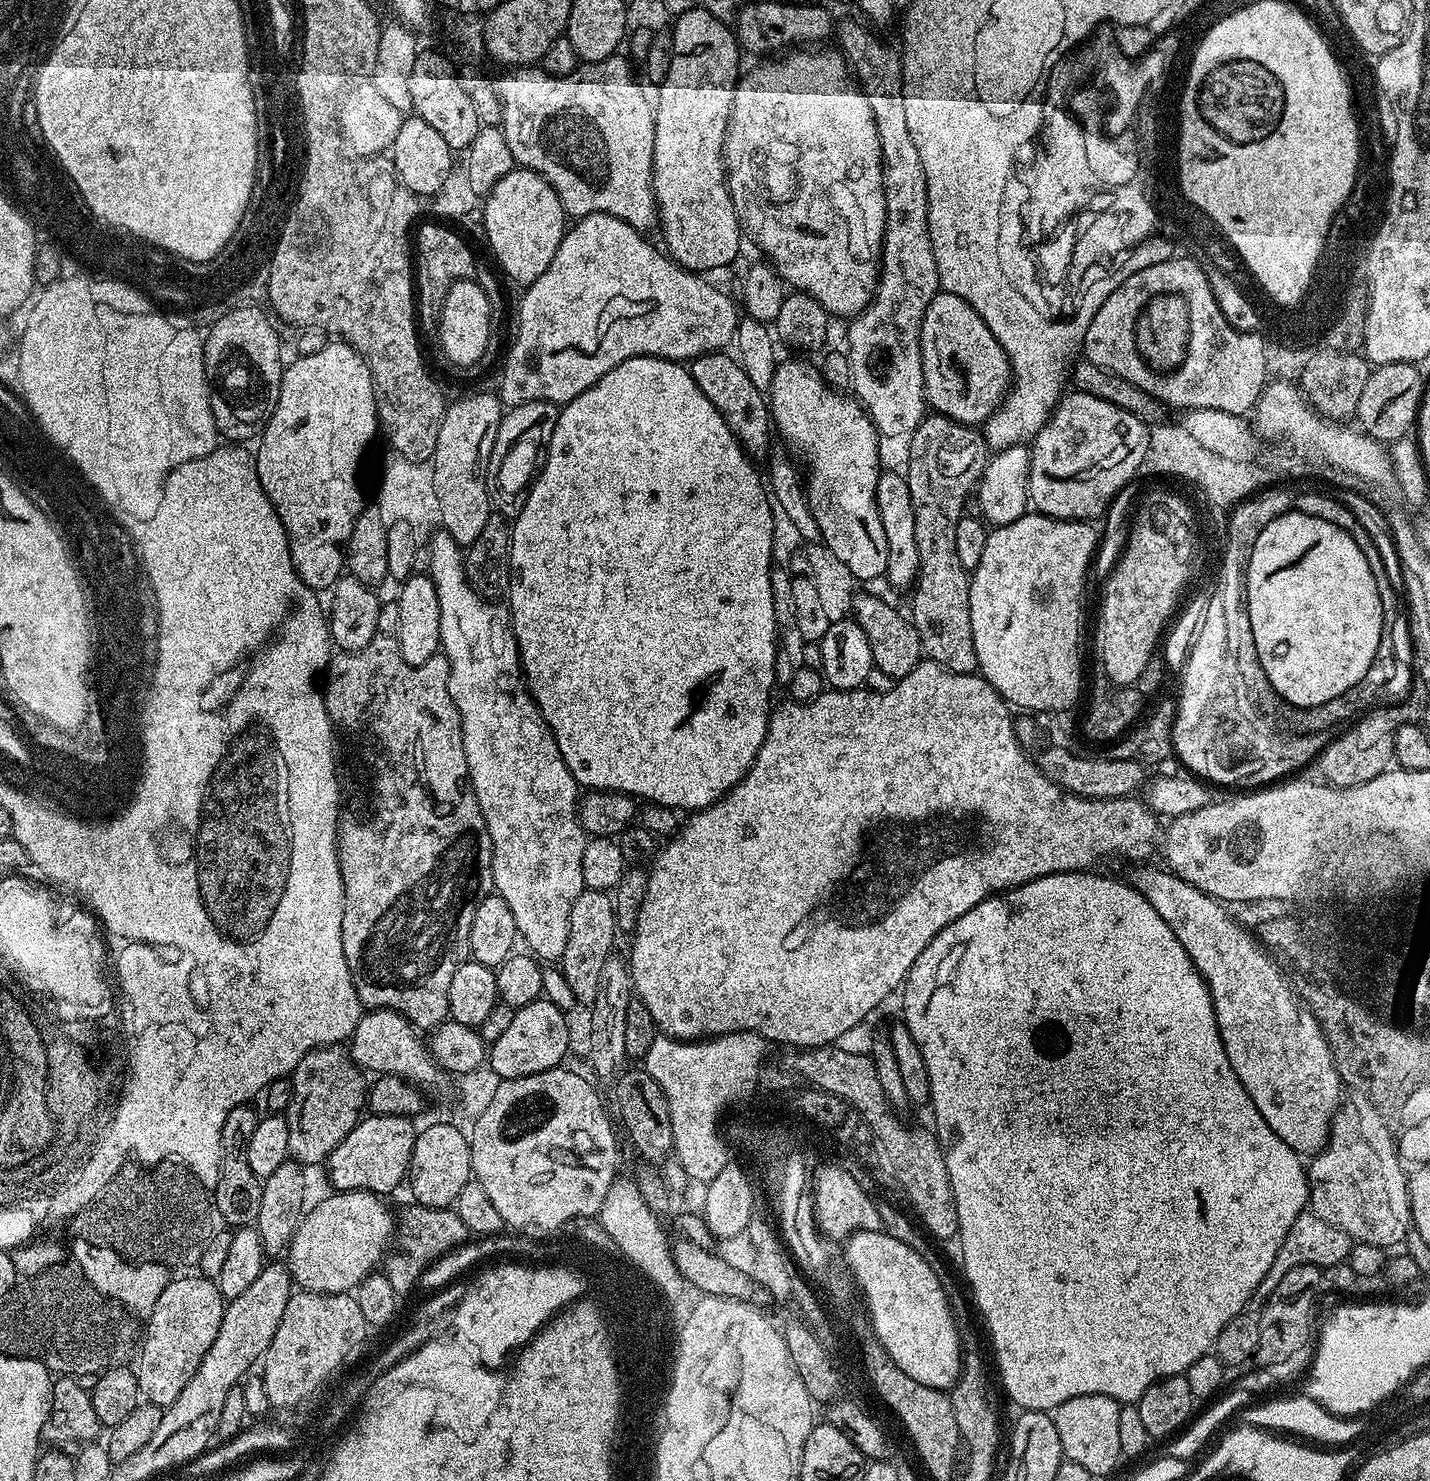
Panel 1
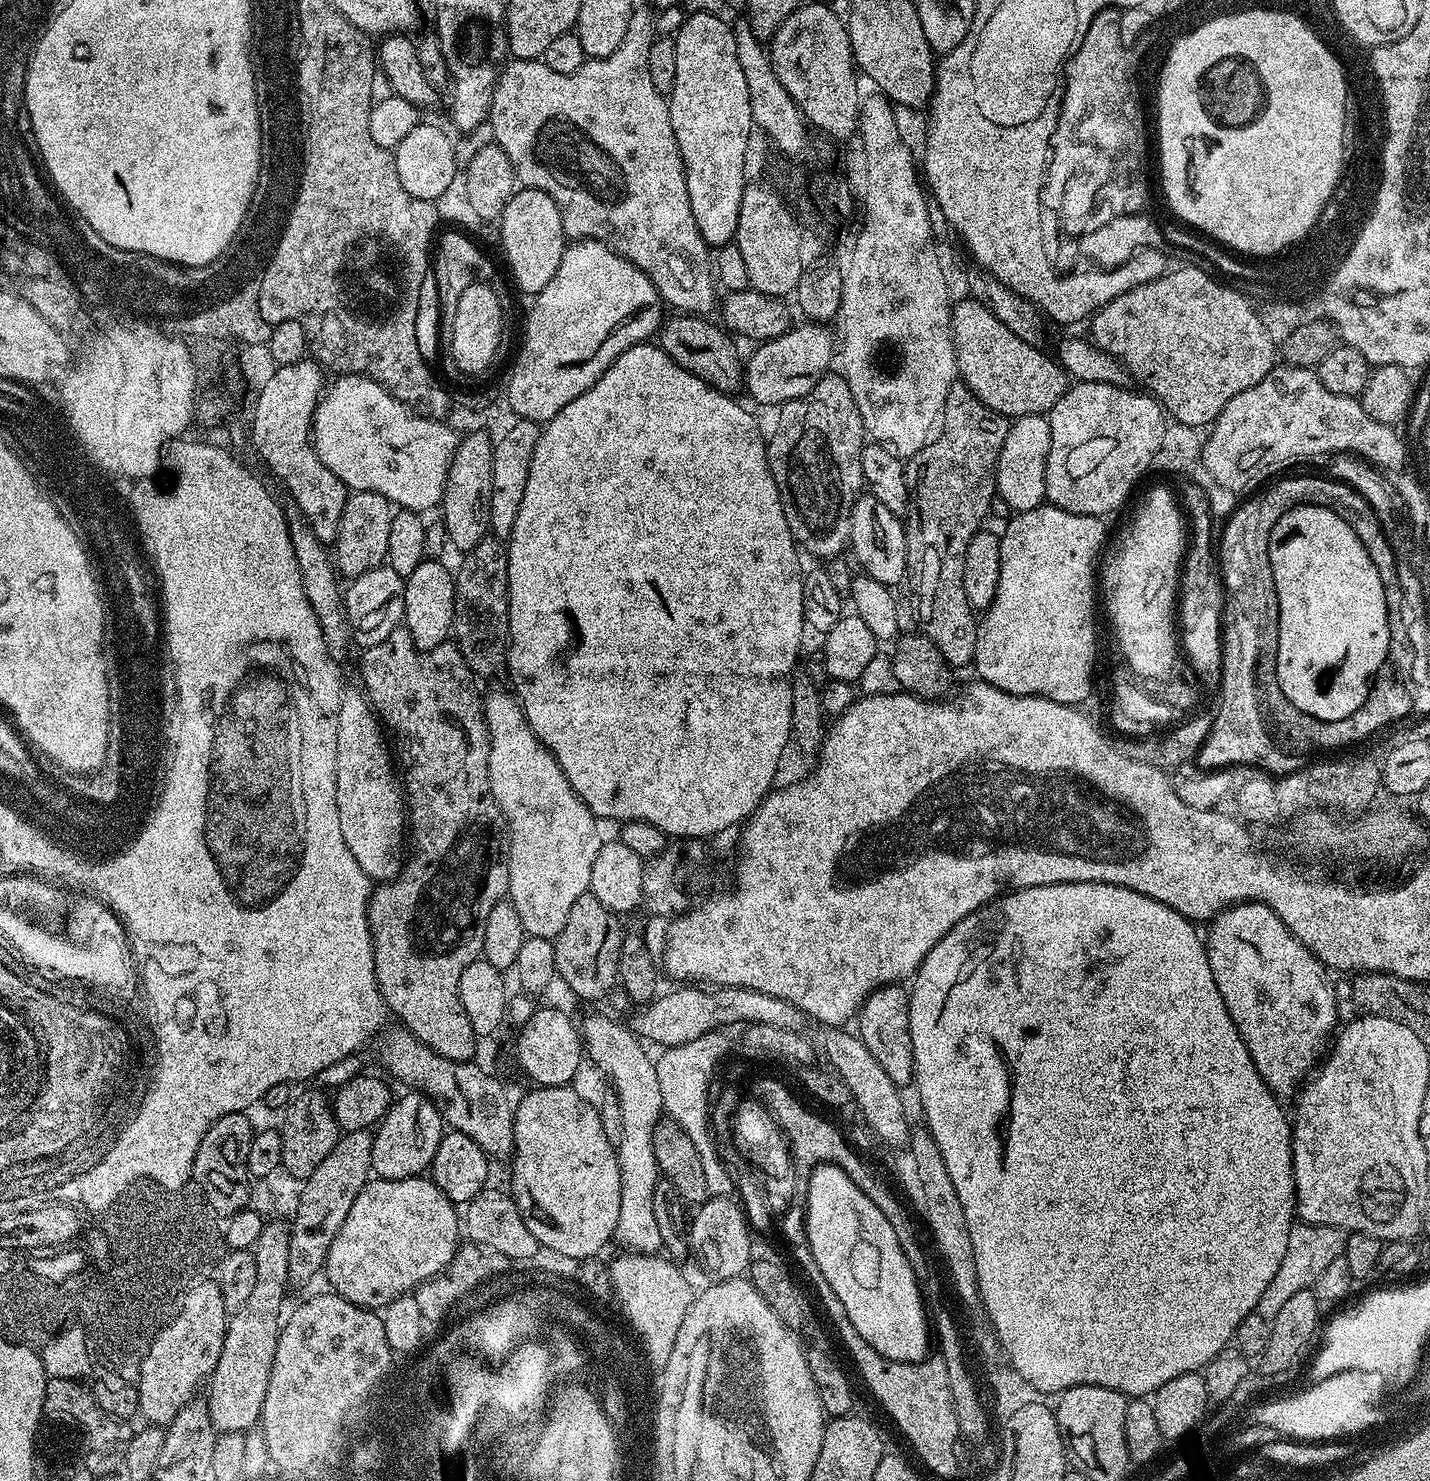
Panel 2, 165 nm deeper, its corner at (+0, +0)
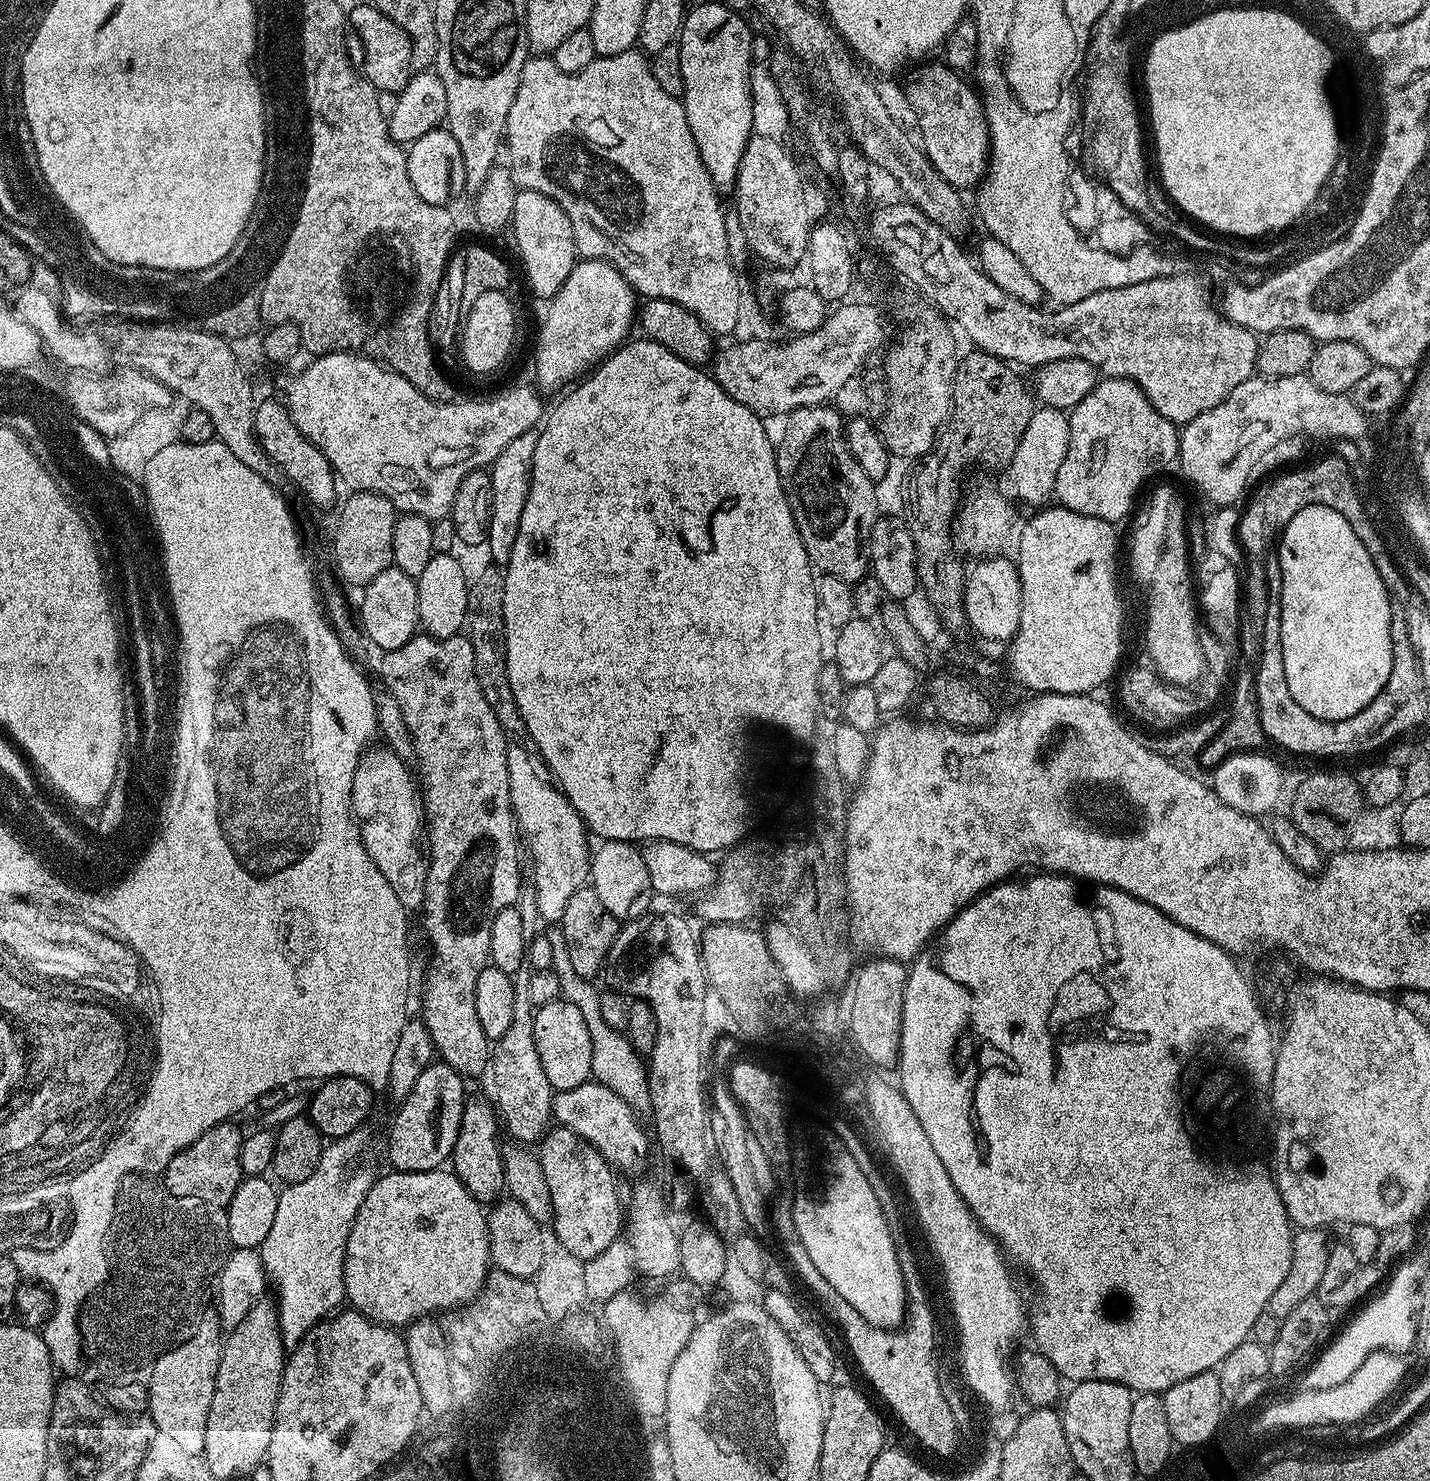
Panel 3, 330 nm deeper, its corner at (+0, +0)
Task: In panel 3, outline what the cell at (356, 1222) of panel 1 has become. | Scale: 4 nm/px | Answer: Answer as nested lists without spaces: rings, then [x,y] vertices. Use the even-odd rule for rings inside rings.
[[[392,1170],[389,1173],[381,1180],[371,1181],[349,1232],[344,1264],[344,1295],[347,1303],[352,1303],[349,1305],[355,1311],[375,1320],[377,1324],[389,1326],[407,1326],[413,1320],[469,1305],[484,1270],[484,1234],[488,1218],[481,1201],[469,1194],[466,1186],[462,1186],[451,1170]]]

